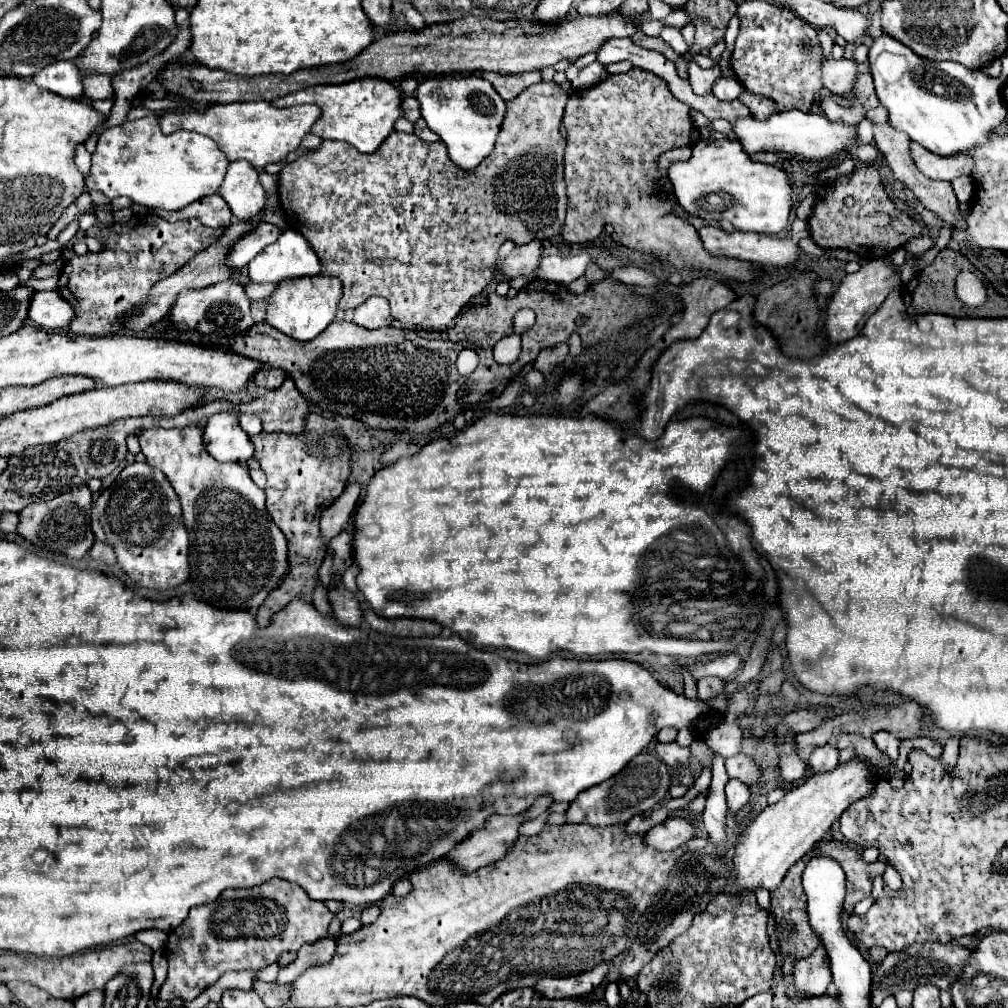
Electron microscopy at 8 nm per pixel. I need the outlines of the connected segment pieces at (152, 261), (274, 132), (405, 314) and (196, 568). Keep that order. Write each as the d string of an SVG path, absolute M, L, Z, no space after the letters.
M134 214L128 222L114 222L110 226L96 222L86 236L96 236L104 248L100 252L74 256L60 272L58 292L78 312L70 330L82 336L108 336L120 332L122 316L138 312L158 280L172 276L188 264L194 254L208 248L220 234L222 228L206 228L194 218L172 224L156 214Z
M230 102L216 104L206 110L164 110L158 118L158 124L164 134L172 134L180 128L204 134L222 148L230 162L242 158L248 160L256 170L262 170L266 164L280 162L290 152L294 152L318 116L320 110L314 104L274 108L268 102Z
M538 82L530 88L526 88L526 92L520 92L514 100L510 100L506 104L506 116L502 120L502 128L498 132L494 152L490 152L490 156L486 156L486 160L482 160L482 164L470 172L462 172L462 168L458 168L450 160L450 156L446 152L446 144L424 142L416 134L402 134L402 132L390 132L390 136L384 140L384 144L372 154L362 154L346 142L322 140L322 144L318 148L310 150L308 154L300 156L298 160L286 164L282 168L282 172L278 174L278 178L280 178L280 206L284 212L286 224L294 232L302 232L302 236L308 240L308 244L318 252L318 256L322 258L322 264L324 264L320 274L336 276L342 282L344 294L340 300L340 308L342 310L358 308L366 298L382 296L390 302L394 320L398 320L402 324L414 324L414 326L444 330L458 316L460 308L472 296L478 296L494 280L496 252L506 240L512 240L516 246L520 246L520 244L526 244L526 242L536 240L536 238L546 240L546 238L558 236L562 230L562 224L564 224L566 204L568 204L566 186L564 186L566 138L560 134L560 124L562 124L562 116L566 110L566 102L568 102L568 92L562 86L558 86L556 82Z
M156 428L138 434L142 442L142 454L146 462L164 472L176 490L182 504L182 524L190 538L190 590L206 604L214 604L218 610L256 610L264 598L278 586L284 576L286 562L286 538L280 528L272 522L264 508L264 490L260 490L246 466L242 464L222 464L208 456L202 444L202 428Z

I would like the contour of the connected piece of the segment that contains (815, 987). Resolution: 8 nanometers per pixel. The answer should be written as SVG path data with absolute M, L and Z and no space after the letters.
M822 944L808 958L802 958L796 962L794 984L802 994L822 996L830 982L832 982L830 962Z

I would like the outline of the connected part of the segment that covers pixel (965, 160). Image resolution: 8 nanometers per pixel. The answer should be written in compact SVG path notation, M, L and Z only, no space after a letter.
M910 142L912 158L918 166L918 170L932 178L932 180L954 180L958 176L970 176L974 168L974 158L970 154L958 154L958 156L934 156L934 152L922 148L916 142Z

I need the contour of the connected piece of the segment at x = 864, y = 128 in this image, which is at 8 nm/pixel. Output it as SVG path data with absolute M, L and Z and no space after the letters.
M864 119L858 124L858 144L868 144L873 140L874 123Z

